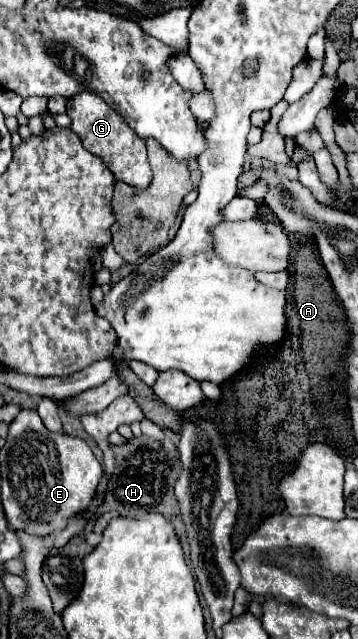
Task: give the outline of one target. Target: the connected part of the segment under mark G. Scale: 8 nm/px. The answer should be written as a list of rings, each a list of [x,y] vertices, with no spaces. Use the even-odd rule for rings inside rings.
[[[76,93],[76,97],[68,99],[66,113],[72,117],[72,131],[80,137],[84,149],[100,157],[116,181],[128,183],[136,189],[148,189],[152,171],[146,157],[146,141],[136,137],[136,133],[132,133],[126,121],[108,103],[96,97],[96,93]]]

